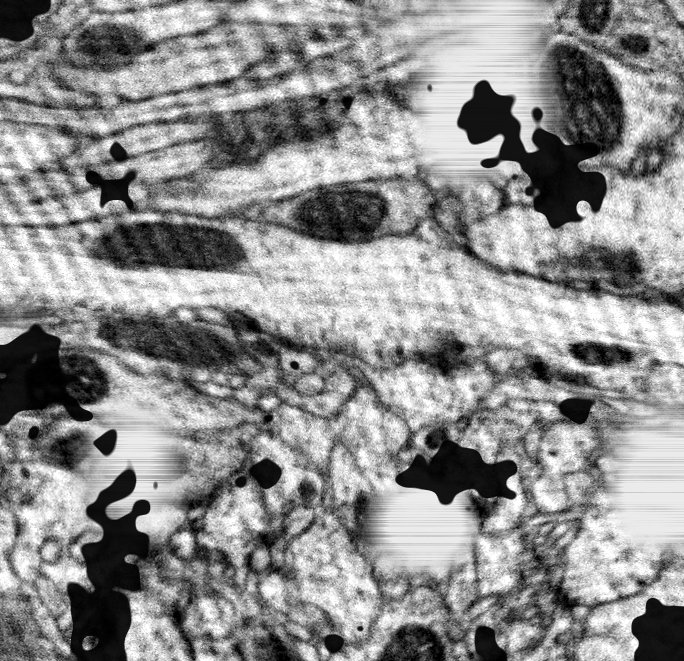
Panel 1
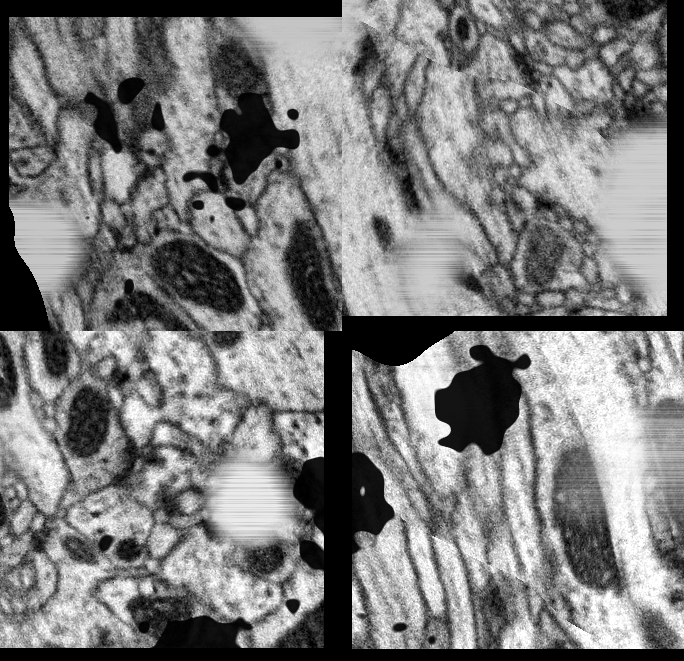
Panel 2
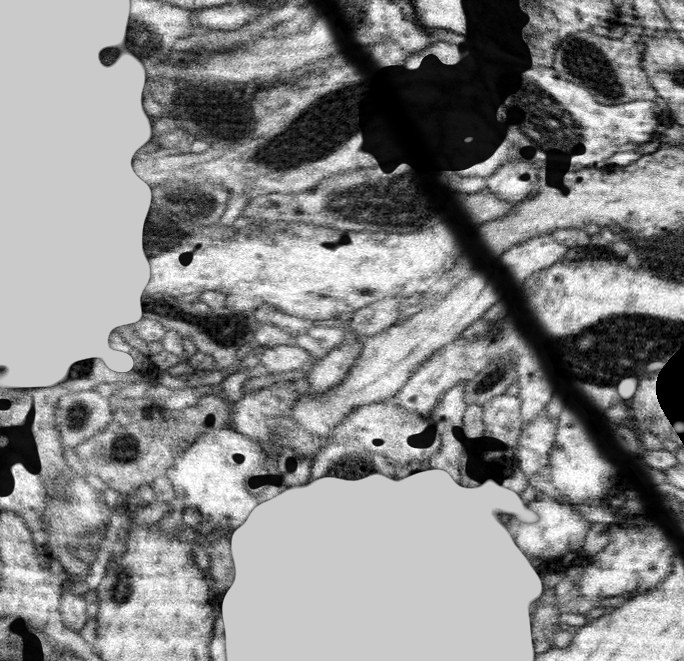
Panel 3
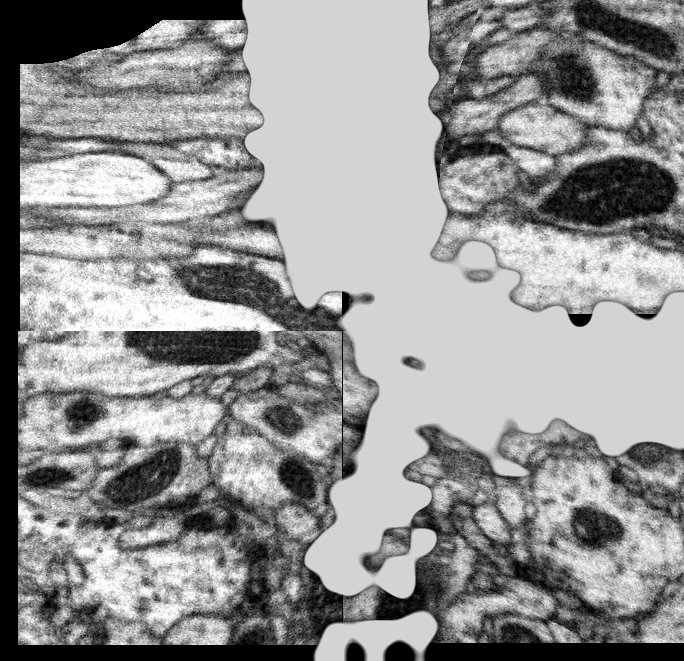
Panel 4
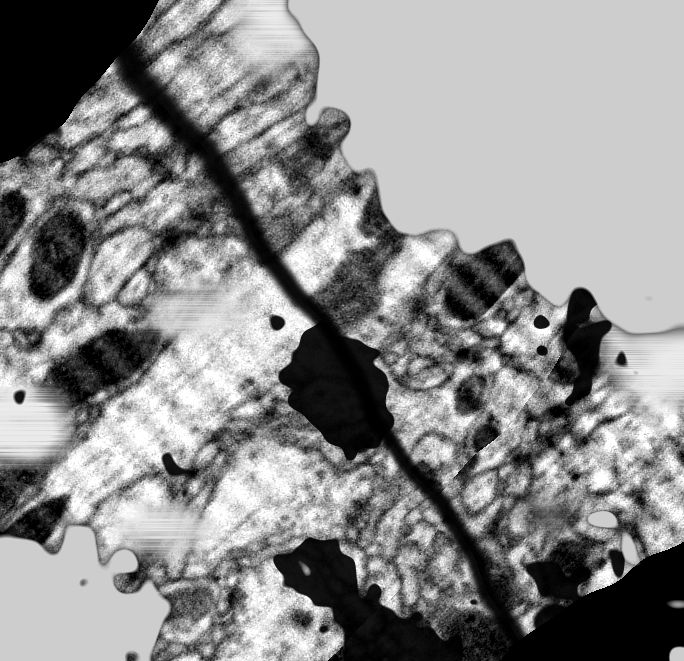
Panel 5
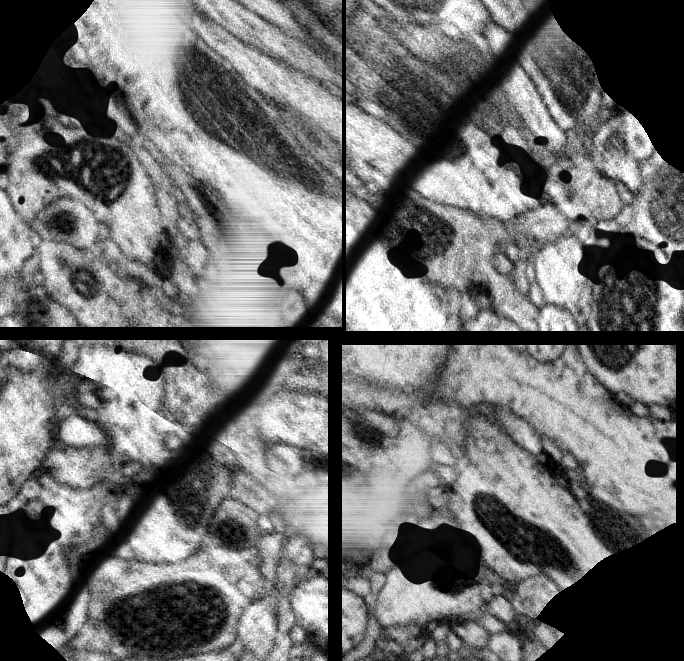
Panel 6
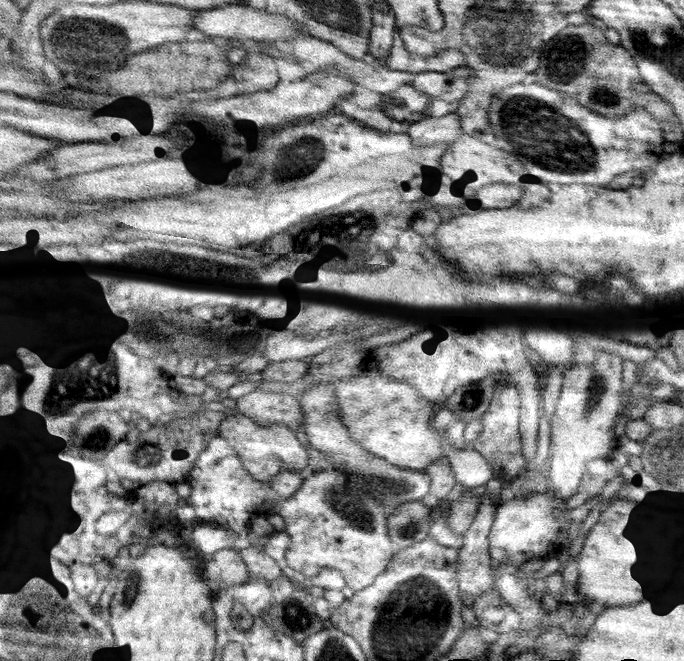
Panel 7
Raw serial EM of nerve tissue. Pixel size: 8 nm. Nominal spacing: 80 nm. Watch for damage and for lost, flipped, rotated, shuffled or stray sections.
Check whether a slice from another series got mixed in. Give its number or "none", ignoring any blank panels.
none

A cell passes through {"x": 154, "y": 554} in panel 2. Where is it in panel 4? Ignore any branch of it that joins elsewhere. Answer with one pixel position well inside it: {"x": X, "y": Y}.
{"x": 293, "y": 519}

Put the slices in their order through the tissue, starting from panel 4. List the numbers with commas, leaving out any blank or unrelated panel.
4, 5, 2, 1, 7, 6, 3

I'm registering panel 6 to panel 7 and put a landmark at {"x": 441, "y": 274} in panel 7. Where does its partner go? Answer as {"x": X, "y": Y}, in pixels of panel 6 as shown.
{"x": 447, "y": 366}

